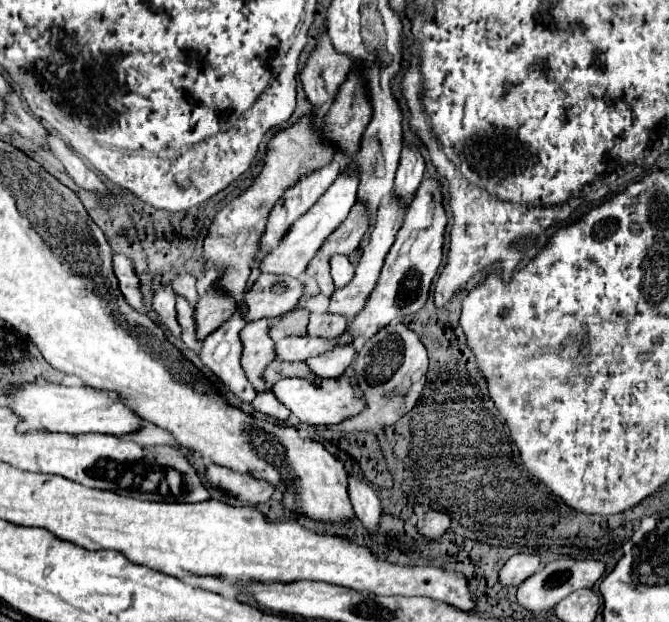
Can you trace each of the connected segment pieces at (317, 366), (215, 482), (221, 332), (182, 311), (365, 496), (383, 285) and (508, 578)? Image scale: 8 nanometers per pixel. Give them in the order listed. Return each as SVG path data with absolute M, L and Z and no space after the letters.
M346 343L346 347L334 347L334 351L326 351L326 355L310 357L306 361L306 365L318 377L330 379L330 377L342 375L346 371L346 367L354 361L354 355L356 355L354 343Z
M210 463L206 467L206 481L210 487L218 487L218 489L234 495L244 505L266 503L274 493L274 487L270 487L268 483L258 481L250 475L238 475L234 471L214 465L214 463Z
M238 309L220 329L216 329L206 341L202 343L200 359L204 367L220 379L230 395L234 395L242 403L252 403L254 387L248 383L242 367L240 367L240 329L246 325L242 311Z
M176 295L176 311L178 311L178 323L182 327L182 341L190 349L200 349L200 343L196 341L196 335L194 335L194 309L180 295Z
M350 475L348 481L348 493L350 493L350 501L352 507L356 511L356 517L362 521L362 525L366 527L366 531L372 535L378 531L380 521L382 521L382 507L380 507L380 499L376 497L374 489L370 487L370 483L360 481L356 477Z
M424 179L410 201L404 223L396 235L392 249L386 255L380 279L370 293L364 309L352 319L352 331L340 337L338 343L354 341L358 337L372 337L388 323L404 321L408 315L420 311L428 299L430 283L438 273L442 261L442 243L444 243L444 229L446 229L446 211L442 205L442 187L438 179Z
M518 553L506 561L506 565L500 571L502 587L518 587L522 581L526 581L530 575L534 575L540 567L540 559L530 553Z

